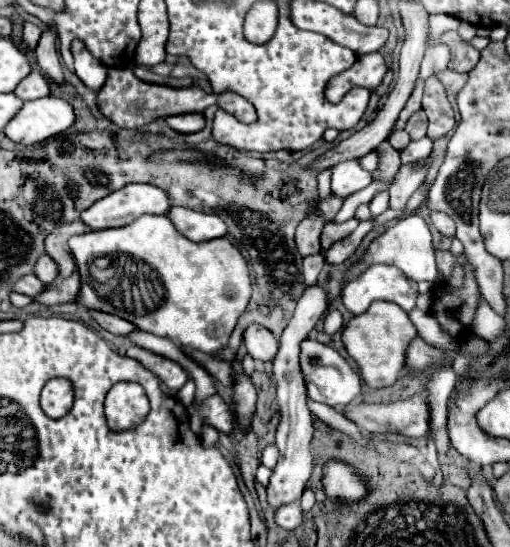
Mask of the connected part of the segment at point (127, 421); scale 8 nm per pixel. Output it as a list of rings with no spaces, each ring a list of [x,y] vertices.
[[[118,382],[104,401],[107,424],[113,432],[125,432],[139,426],[150,410],[149,400],[140,385]]]

